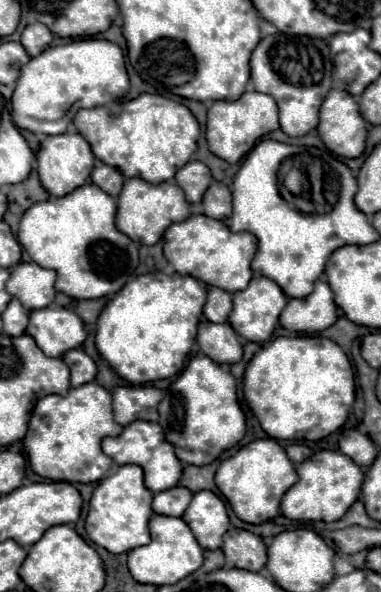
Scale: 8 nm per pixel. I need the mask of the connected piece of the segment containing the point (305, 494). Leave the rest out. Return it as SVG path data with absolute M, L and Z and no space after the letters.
M318 451L304 463L296 467L300 481L292 485L282 497L282 515L294 521L338 521L350 509L350 505L360 495L360 485L364 473L360 467L350 459L344 457L340 451Z

